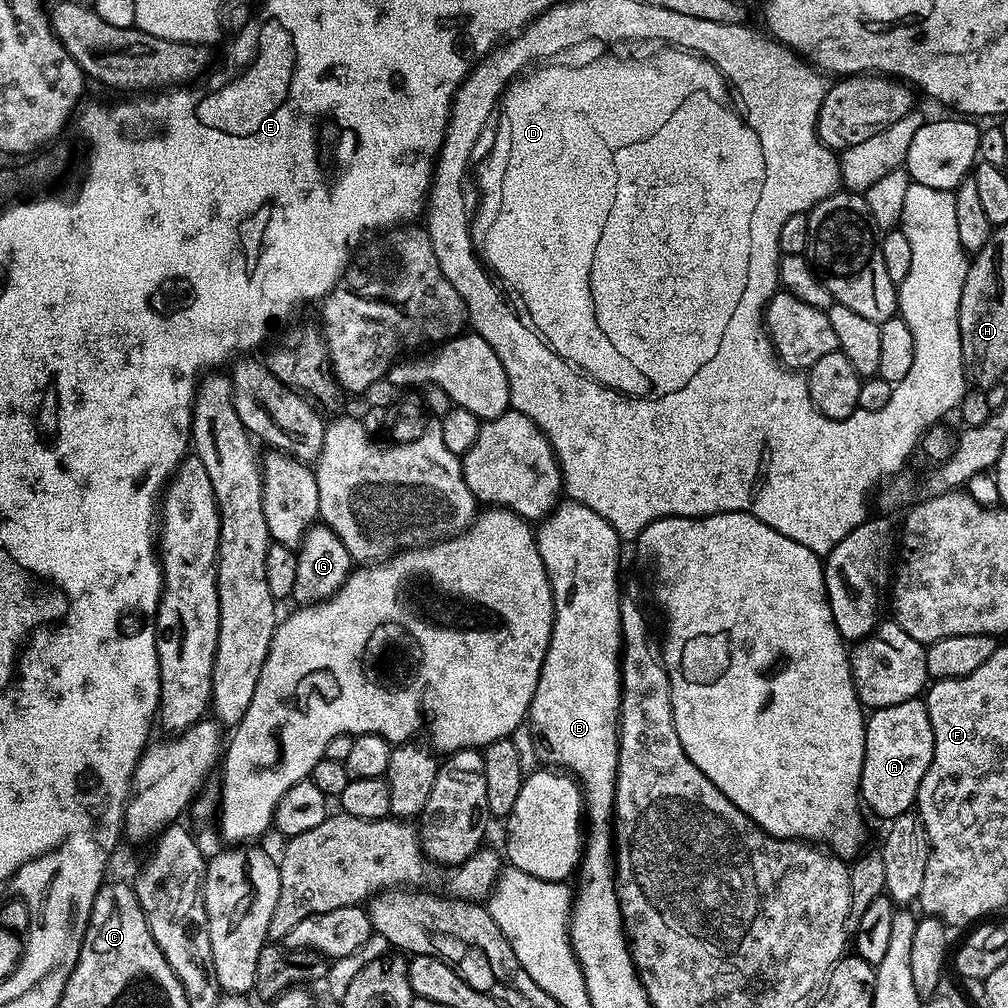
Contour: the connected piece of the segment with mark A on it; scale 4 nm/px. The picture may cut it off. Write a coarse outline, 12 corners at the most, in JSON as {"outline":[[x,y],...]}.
{"outline":[[917,698],[867,717],[860,799],[891,822],[915,805],[934,730]]}

